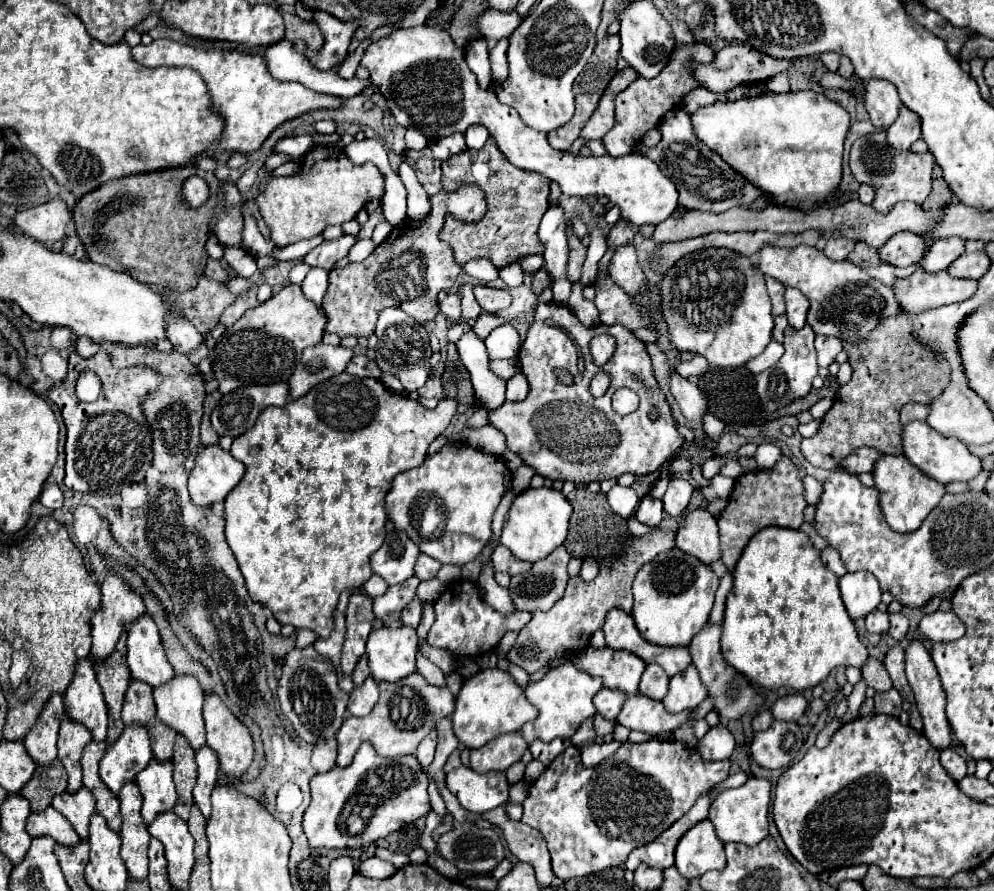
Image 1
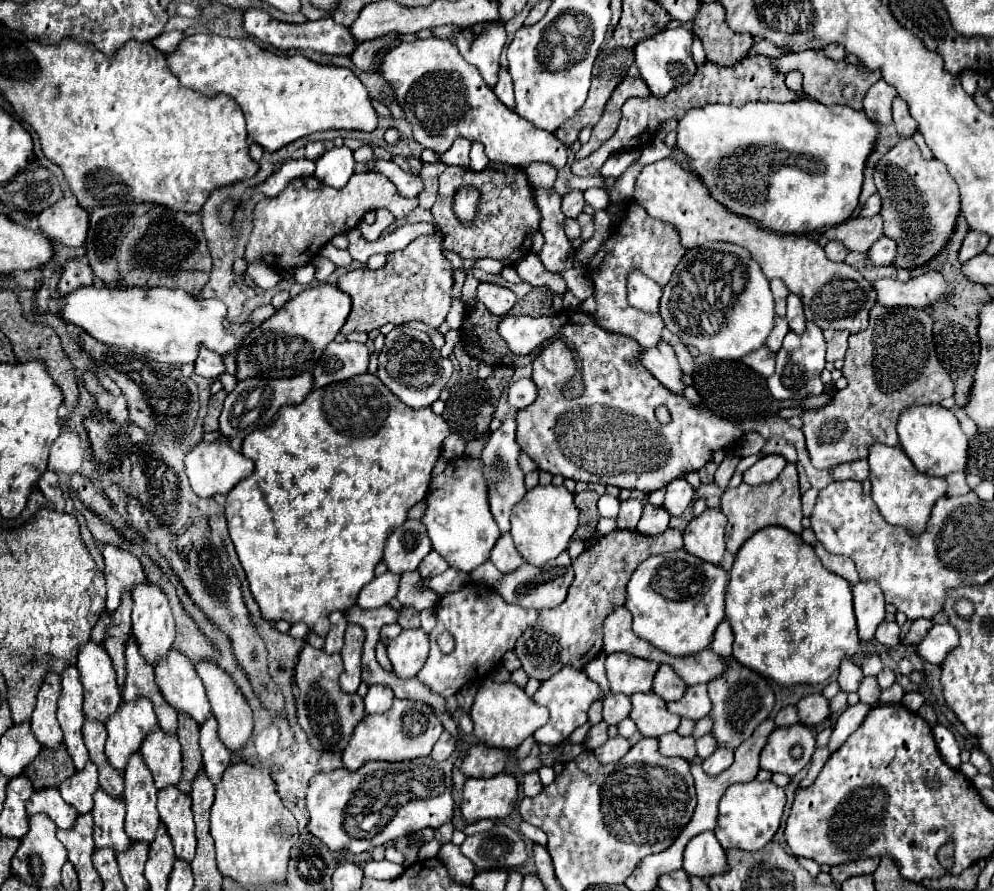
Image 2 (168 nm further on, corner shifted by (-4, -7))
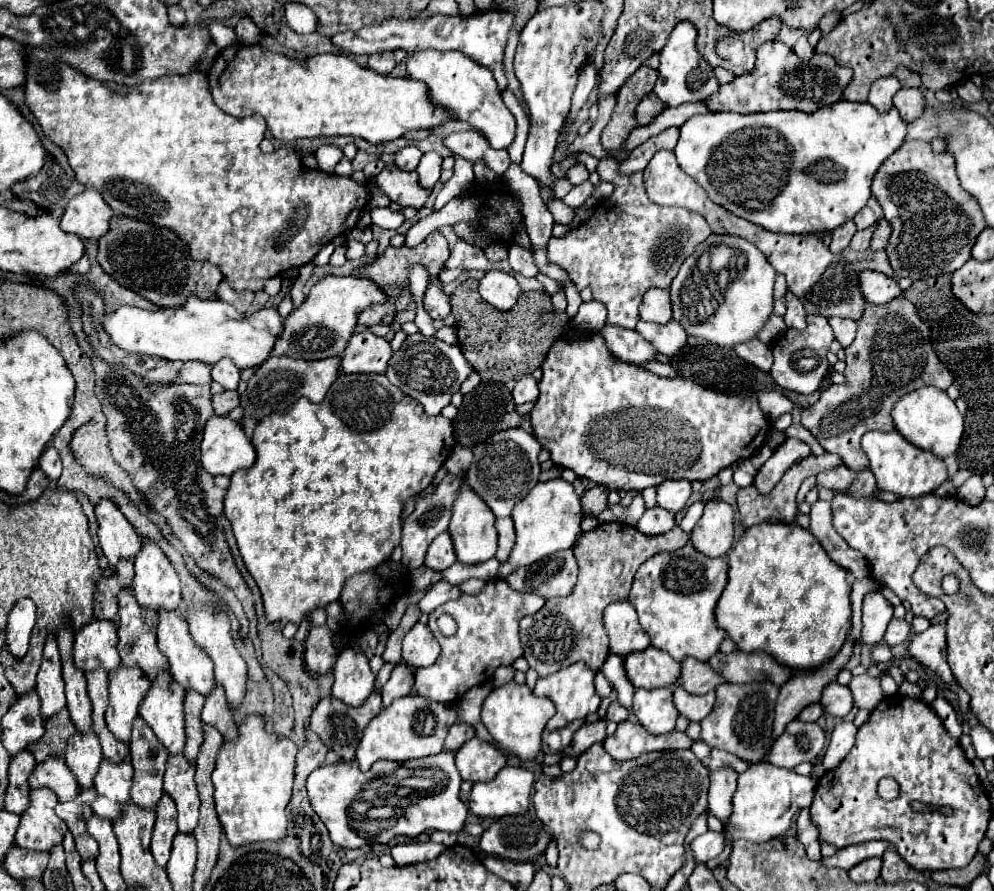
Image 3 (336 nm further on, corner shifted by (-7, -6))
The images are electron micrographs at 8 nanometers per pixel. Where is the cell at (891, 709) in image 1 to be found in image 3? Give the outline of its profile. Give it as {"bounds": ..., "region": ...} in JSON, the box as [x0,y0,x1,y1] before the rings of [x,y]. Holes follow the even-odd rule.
{"bounds":[880,672,898,696],"region":[[[888,672],[880,674],[880,686],[882,686],[882,690],[884,690],[886,696],[892,696],[892,694],[898,692],[898,684],[894,682],[894,678]]]}

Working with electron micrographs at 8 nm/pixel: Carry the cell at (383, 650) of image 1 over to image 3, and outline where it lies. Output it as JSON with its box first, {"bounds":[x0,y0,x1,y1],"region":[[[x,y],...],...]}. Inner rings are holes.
{"bounds":[402,622,440,668],"region":[[[418,622],[406,632],[406,636],[402,640],[404,662],[408,662],[414,668],[430,666],[432,662],[436,662],[438,654],[440,654],[440,646],[428,626]]]}

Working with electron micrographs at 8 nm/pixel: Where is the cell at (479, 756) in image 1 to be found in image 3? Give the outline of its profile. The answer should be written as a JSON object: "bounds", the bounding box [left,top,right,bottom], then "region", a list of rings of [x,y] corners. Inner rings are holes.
{"bounds":[456,738,506,782],"region":[[[472,738],[456,750],[456,766],[462,780],[486,782],[492,780],[498,770],[506,766],[506,756],[494,744]]]}

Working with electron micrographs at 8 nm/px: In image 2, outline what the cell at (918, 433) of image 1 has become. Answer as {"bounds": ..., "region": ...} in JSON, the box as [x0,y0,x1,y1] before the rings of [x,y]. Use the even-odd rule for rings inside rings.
{"bounds":[897,405,969,477],"region":[[[919,405],[905,409],[897,423],[897,433],[903,451],[913,461],[917,471],[931,477],[947,477],[957,471],[967,471],[967,449],[969,441],[959,427],[953,411],[941,405]]]}

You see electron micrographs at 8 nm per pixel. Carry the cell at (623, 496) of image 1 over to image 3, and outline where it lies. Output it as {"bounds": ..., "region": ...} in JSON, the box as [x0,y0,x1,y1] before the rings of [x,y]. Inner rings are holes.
{"bounds":[628,493,644,522],"region":[[[640,493],[634,496],[634,502],[628,506],[628,522],[638,522],[640,516],[644,514],[644,500],[642,500],[642,495]]]}

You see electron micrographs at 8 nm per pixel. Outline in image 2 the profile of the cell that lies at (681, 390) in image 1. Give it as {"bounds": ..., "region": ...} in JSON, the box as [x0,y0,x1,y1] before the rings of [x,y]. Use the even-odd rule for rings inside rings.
{"bounds":[641,341,687,395],"region":[[[661,341],[653,349],[643,349],[641,361],[653,373],[653,377],[659,379],[671,393],[683,395],[683,391],[687,387],[683,383],[683,371],[677,363],[675,351],[665,341]]]}

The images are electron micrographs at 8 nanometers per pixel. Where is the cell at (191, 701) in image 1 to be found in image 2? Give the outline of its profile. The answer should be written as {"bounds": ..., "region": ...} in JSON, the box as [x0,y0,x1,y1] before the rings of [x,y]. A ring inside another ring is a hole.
{"bounds":[155,649,211,725],"region":[[[169,649],[163,663],[155,667],[155,681],[163,699],[177,711],[191,715],[197,725],[203,725],[211,713],[203,681],[195,675],[195,665],[175,649]]]}

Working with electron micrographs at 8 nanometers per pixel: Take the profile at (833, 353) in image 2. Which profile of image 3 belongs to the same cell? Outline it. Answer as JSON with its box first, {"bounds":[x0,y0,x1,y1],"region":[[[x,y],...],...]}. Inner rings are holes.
{"bounds":[830,318,856,346],"region":[[[830,318],[830,326],[834,330],[836,340],[842,346],[850,346],[854,336],[856,336],[856,322],[848,320],[848,318]]]}

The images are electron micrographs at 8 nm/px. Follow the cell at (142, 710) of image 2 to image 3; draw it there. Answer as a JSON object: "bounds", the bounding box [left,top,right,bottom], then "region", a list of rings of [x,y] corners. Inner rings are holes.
{"bounds":[106,664,150,742],"region":[[[120,664],[114,674],[108,674],[108,682],[106,724],[118,740],[130,742],[132,722],[138,716],[140,700],[150,688],[150,680],[136,666]]]}

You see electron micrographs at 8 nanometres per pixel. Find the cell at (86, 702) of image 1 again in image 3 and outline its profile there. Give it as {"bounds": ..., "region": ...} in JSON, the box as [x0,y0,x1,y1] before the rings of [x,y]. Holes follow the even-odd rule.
{"bounds":[74,618,120,672],"region":[[[92,618],[74,636],[74,664],[84,672],[96,668],[106,668],[108,672],[112,672],[120,664],[116,642],[116,624],[104,618]]]}

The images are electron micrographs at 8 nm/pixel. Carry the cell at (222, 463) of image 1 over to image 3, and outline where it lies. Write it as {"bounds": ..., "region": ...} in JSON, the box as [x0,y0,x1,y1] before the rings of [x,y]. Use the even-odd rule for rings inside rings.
{"bounds":[202,416,256,476],"region":[[[212,416],[206,422],[202,438],[202,464],[212,476],[234,474],[256,462],[256,450],[244,434],[240,420],[230,416]]]}

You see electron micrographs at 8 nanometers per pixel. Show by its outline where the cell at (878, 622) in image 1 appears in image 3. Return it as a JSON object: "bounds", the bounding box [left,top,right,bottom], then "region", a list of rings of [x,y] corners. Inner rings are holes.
{"bounds":[884,618,910,646],"region":[[[892,618],[892,622],[888,624],[888,630],[886,630],[886,636],[884,636],[884,642],[888,646],[896,646],[896,644],[902,644],[910,634],[910,624],[906,620],[900,620],[900,618]]]}

